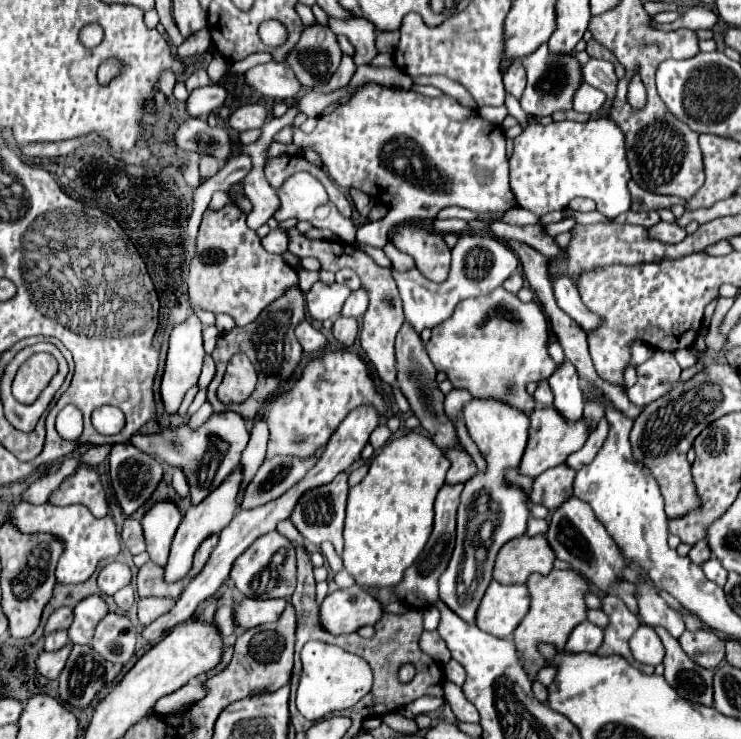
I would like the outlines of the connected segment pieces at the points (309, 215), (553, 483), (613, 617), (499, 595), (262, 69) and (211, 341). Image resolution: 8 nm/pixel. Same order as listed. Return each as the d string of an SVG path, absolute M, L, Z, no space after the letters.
M297 172L297 174L293 174L275 192L277 192L279 202L281 202L279 210L273 214L275 220L279 220L279 222L281 220L287 220L287 218L307 220L307 222L311 222L317 228L329 228L331 232L335 232L347 244L353 244L355 242L355 226L353 226L353 222L349 218L343 218L337 212L335 204L331 204L331 200L327 198L327 192L321 186L321 182L317 178L313 178L309 172Z
M567 464L555 466L555 468L539 474L533 484L531 500L543 504L549 510L555 510L561 502L571 498L573 478L575 478L575 470L571 470L571 466L567 466Z
M605 596L603 598L603 612L609 616L611 624L609 628L605 628L605 640L600 646L596 654L601 656L611 656L611 654L619 654L623 656L631 666L639 668L645 674L653 674L653 666L641 664L633 658L629 647L629 638L633 636L633 632L639 628L639 618L625 606L623 600L615 598L615 596Z
M491 582L481 600L475 624L487 634L507 638L525 618L529 604L531 596L525 584L503 586L499 582Z
M267 62L259 64L243 74L245 84L263 96L277 98L277 100L287 100L299 94L301 84L297 82L293 70L283 64L283 62Z
M215 326L203 330L203 348L205 348L205 354L211 354L213 352L217 338L219 338L219 330Z

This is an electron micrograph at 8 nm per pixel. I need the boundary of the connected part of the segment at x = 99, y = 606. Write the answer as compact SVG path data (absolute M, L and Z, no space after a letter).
M93 594L83 598L77 606L75 606L75 620L69 626L69 640L73 644L91 644L95 626L99 624L99 620L109 612L107 602Z

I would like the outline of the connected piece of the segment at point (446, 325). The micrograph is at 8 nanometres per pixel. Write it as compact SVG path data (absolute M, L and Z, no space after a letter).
M495 288L487 296L459 302L453 316L433 328L427 354L455 388L469 390L473 398L495 398L529 414L535 400L527 392L527 384L547 380L555 370L547 344L549 324L541 306L537 302L525 304L515 294Z

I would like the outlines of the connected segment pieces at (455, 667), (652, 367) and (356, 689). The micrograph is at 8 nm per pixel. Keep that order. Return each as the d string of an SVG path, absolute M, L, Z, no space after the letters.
M449 660L445 664L445 678L455 682L457 686L461 686L465 682L465 670L463 670L463 666L459 666L459 662L455 662L455 660Z
M655 350L645 364L637 366L637 384L627 388L627 394L633 404L645 406L667 394L679 380L681 366L677 364L675 356Z
M317 640L307 642L301 652L301 662L303 662L303 674L297 688L297 708L311 722L329 716L331 712L355 706L365 694L369 694L373 686L371 666L357 654L345 652L339 646L331 646Z

